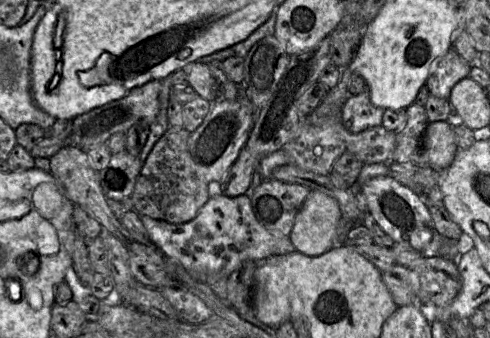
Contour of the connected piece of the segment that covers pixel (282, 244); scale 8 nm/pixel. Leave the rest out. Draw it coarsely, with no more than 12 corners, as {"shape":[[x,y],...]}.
{"shape":[[210,196],[193,219],[139,215],[149,241],[189,274],[228,278],[296,251],[249,196]]}

